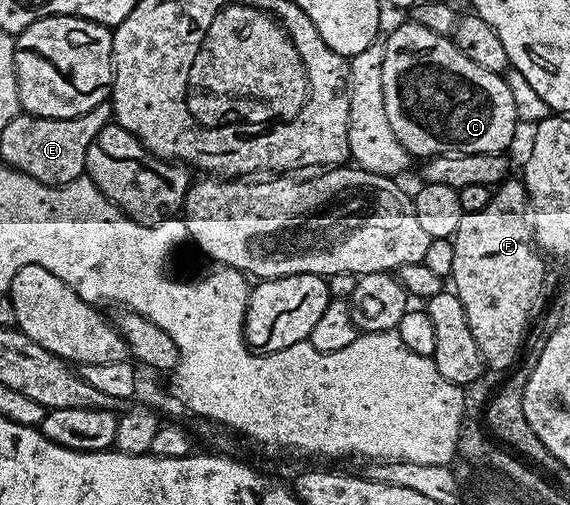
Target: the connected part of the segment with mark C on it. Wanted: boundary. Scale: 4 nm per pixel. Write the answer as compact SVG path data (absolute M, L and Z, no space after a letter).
M413 21L400 24L390 36L385 36L382 88L388 125L392 125L392 133L396 133L400 145L404 145L414 157L472 153L497 155L507 150L505 147L520 128L516 101L512 101L512 89L508 89L505 78L468 61L468 57L456 49L453 38L432 33L432 29L424 29L424 25Z

